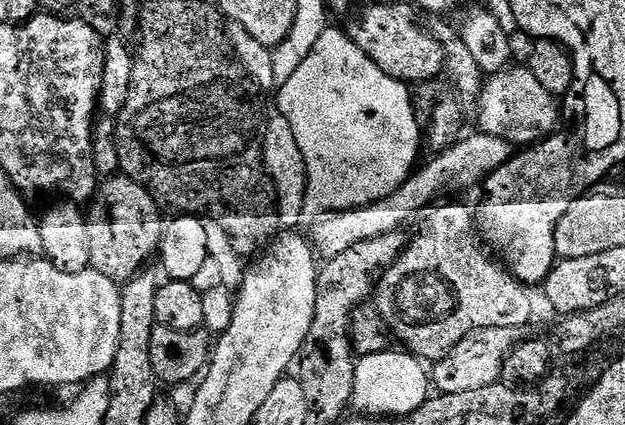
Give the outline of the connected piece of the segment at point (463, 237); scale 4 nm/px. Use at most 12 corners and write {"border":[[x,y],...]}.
{"border":[[433,206],[374,306],[421,361],[527,328],[529,288],[473,208]]}

